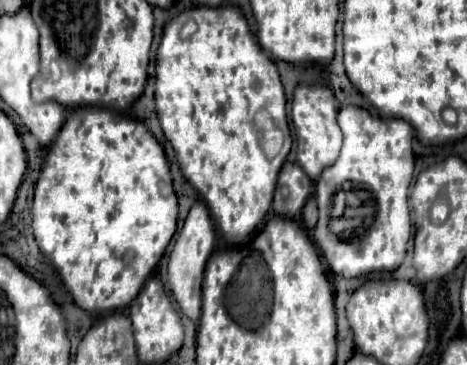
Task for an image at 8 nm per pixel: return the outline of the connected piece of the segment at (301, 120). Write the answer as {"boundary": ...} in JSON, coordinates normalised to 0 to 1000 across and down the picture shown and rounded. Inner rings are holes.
{"boundary":[[[638,233],[625,271],[625,337],[634,359],[634,419],[642,458],[660,474],[664,490],[681,490],[690,463],[711,452],[728,425],[732,359],[719,337],[724,277],[707,238],[698,233]]]}

